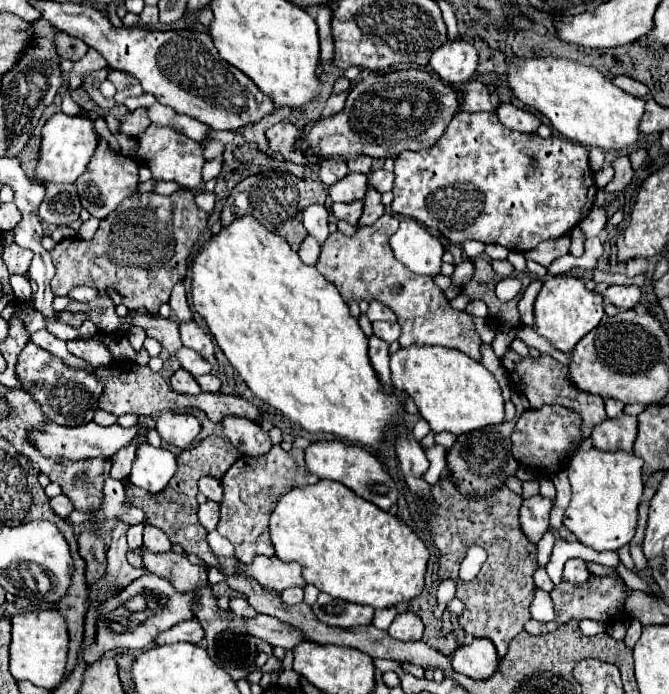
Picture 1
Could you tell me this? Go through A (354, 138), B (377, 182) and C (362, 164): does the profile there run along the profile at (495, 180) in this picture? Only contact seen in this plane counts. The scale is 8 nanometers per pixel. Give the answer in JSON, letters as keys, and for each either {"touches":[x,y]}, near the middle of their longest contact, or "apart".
{"A":{"touches":[434,142]},"B":{"touches":[393,181]},"C":"apart"}

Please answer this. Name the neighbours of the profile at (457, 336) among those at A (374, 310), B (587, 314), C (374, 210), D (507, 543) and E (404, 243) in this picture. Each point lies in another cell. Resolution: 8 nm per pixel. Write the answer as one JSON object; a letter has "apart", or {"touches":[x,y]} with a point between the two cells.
{"A":{"touches":[386,307]},"B":"apart","C":{"touches":[373,223]},"D":"apart","E":{"touches":[400,261]}}

